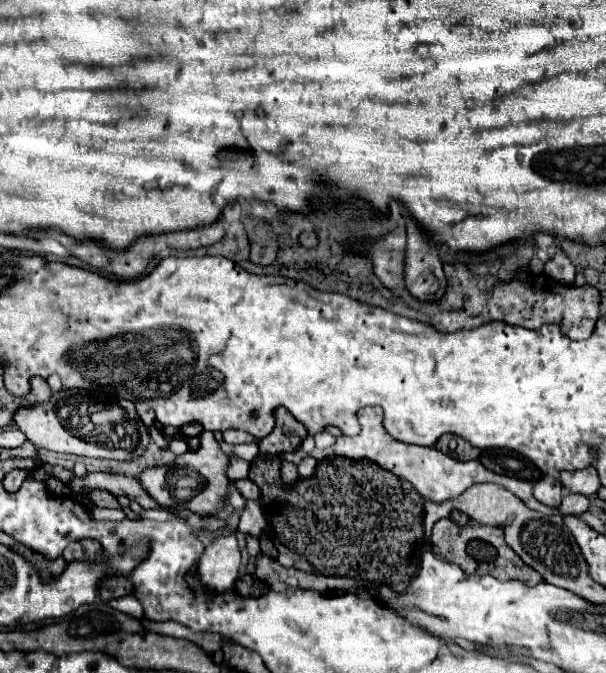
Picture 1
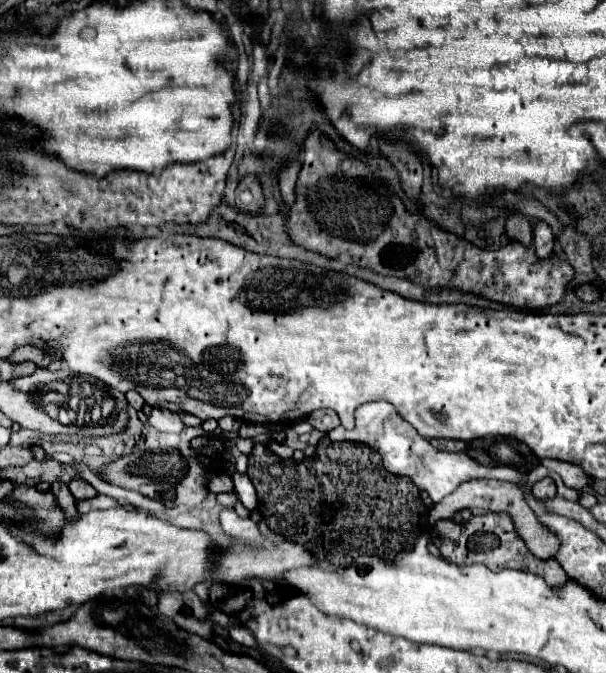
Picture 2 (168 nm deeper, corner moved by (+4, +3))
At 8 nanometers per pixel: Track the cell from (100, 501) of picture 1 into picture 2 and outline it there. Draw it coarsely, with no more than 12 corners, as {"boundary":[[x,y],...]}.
{"boundary":[[82,478],[68,484],[76,500],[94,498],[98,492]]}

